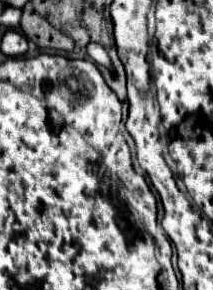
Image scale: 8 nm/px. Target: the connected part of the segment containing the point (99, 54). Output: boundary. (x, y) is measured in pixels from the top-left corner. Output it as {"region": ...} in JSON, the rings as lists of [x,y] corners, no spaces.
{"region":[[[90,42],[86,50],[88,50],[88,56],[90,56],[90,58],[92,58],[96,64],[102,64],[102,66],[108,66],[108,68],[110,68],[110,58],[108,58],[106,50],[104,50],[100,44]]]}

